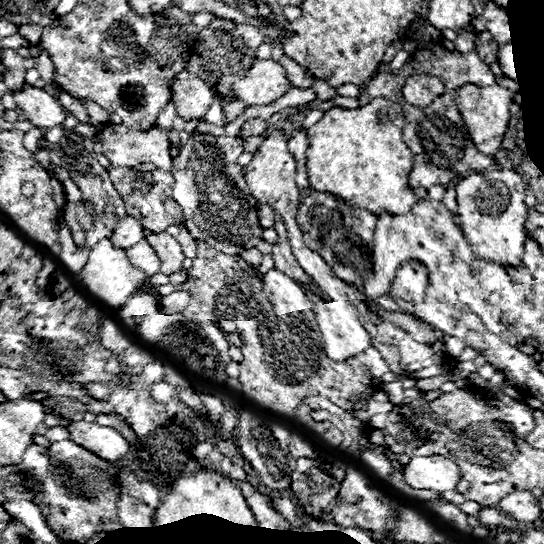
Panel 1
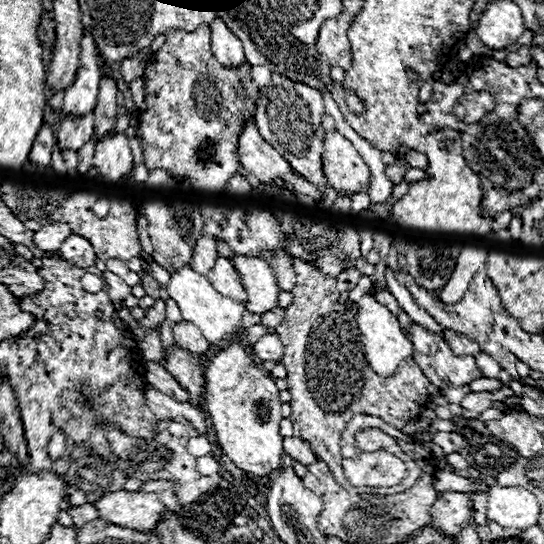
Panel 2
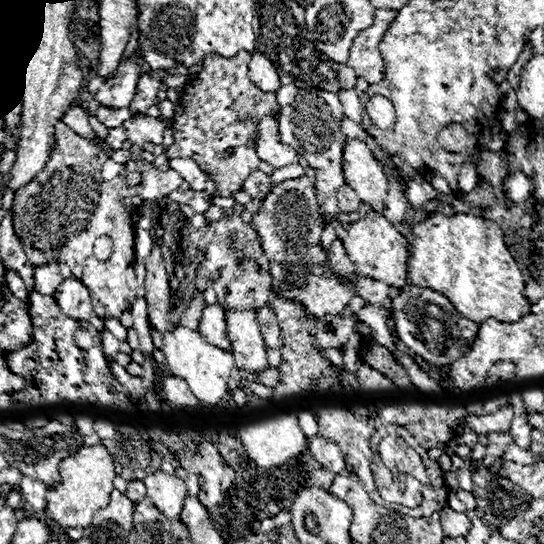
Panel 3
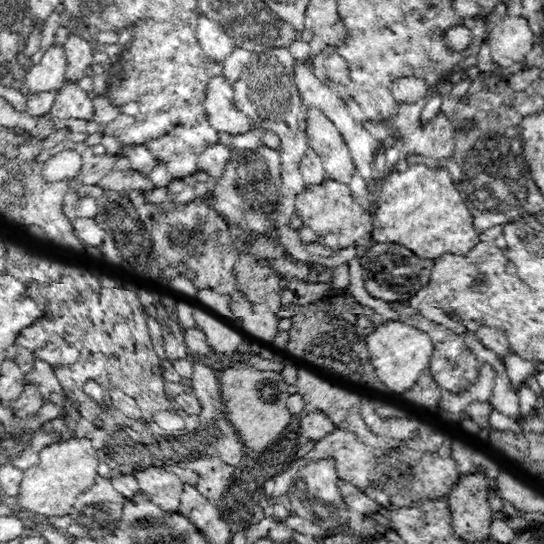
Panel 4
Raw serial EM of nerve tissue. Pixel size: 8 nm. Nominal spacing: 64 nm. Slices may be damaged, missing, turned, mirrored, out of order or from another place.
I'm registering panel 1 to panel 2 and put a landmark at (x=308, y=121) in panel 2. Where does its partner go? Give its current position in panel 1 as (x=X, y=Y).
(x=242, y=52)

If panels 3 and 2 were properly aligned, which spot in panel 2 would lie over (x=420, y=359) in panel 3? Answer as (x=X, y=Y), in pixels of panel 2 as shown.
(x=414, y=288)

